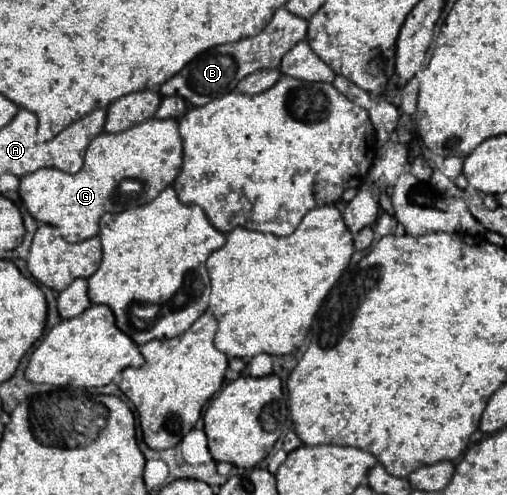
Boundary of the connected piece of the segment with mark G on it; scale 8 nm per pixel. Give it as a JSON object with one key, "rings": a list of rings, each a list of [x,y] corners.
{"rings":[[[147,118],[117,134],[97,134],[85,150],[83,168],[75,174],[39,168],[23,176],[17,194],[35,220],[57,226],[67,242],[79,242],[97,234],[103,212],[123,212],[153,200],[173,182],[179,166],[181,136],[177,122]]]}

